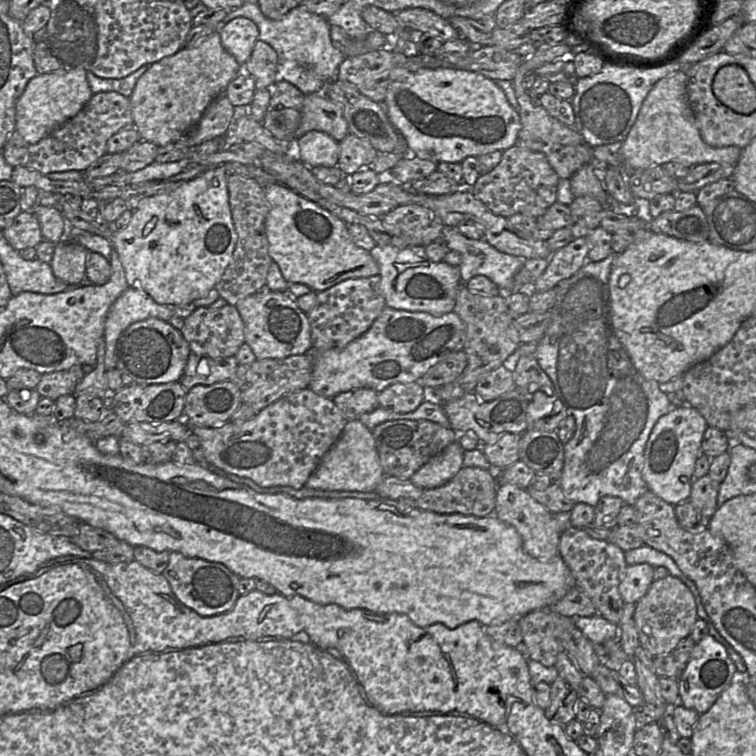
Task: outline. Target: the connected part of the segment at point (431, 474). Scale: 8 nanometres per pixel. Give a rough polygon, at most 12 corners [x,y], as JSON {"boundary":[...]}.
{"boundary":[[454,441],[415,472],[424,489],[446,484],[463,467]]}

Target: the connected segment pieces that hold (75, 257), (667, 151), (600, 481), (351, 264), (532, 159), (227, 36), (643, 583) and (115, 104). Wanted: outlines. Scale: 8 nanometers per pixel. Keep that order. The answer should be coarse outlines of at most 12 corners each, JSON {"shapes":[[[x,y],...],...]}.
{"shapes":[[[76,241],[56,245],[50,265],[70,285],[86,279],[90,251]],[[685,70],[660,79],[622,141],[622,168],[737,163],[703,141]],[[609,275],[555,286],[534,353],[576,424],[558,484],[634,505],[677,407],[613,331]],[[282,183],[263,186],[268,252],[318,293],[379,274],[343,220]],[[514,145],[471,192],[496,215],[539,218],[559,180],[543,153]],[[237,17],[221,25],[224,49],[244,67],[259,39],[257,25]],[[648,563],[627,565],[619,584],[624,603],[636,604],[653,582]],[[93,94],[28,146],[25,167],[84,172],[133,125],[130,99]]]}

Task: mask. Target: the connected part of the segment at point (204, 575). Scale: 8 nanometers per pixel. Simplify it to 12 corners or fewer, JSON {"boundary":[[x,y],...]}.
{"boundary":[[171,552],[162,575],[200,616],[223,614],[241,578],[221,563]]}

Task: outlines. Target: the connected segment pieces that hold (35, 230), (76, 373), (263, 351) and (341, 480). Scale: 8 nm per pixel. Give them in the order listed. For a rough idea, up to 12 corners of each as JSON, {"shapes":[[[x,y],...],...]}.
{"shapes":[[[21,212],[2,233],[19,252],[44,241],[32,212]],[[82,365],[42,374],[36,390],[56,401],[72,395],[84,375]],[[264,287],[235,307],[256,359],[313,349],[307,313]],[[347,421],[305,486],[374,492],[385,477],[372,431]]]}

